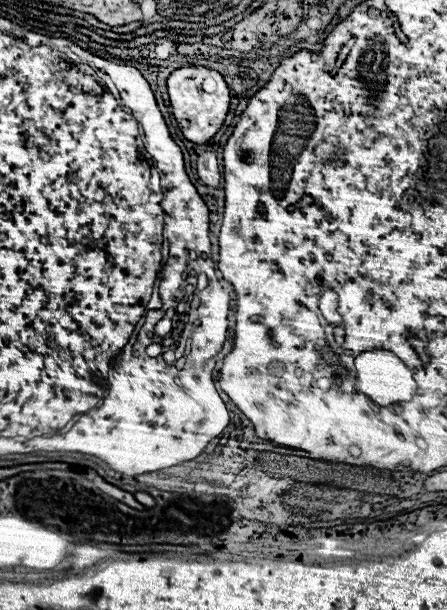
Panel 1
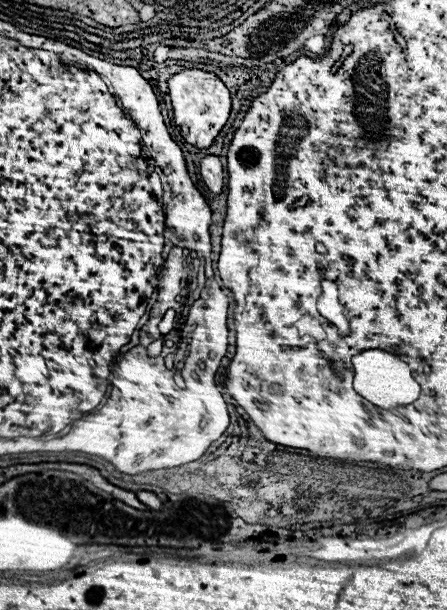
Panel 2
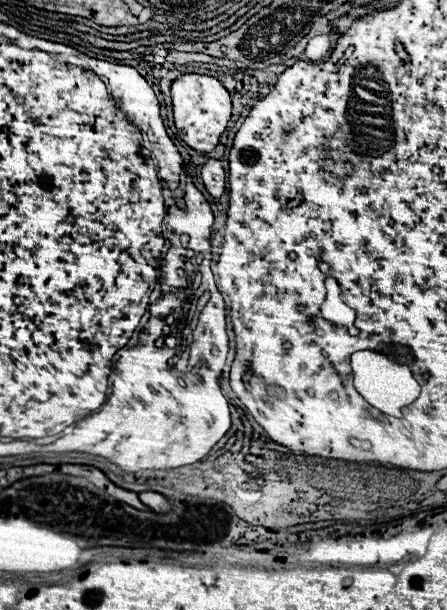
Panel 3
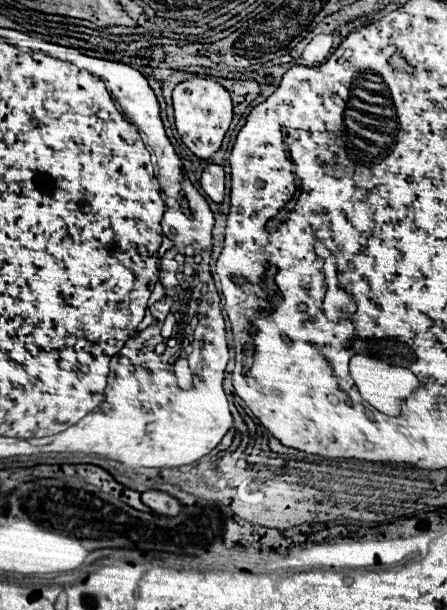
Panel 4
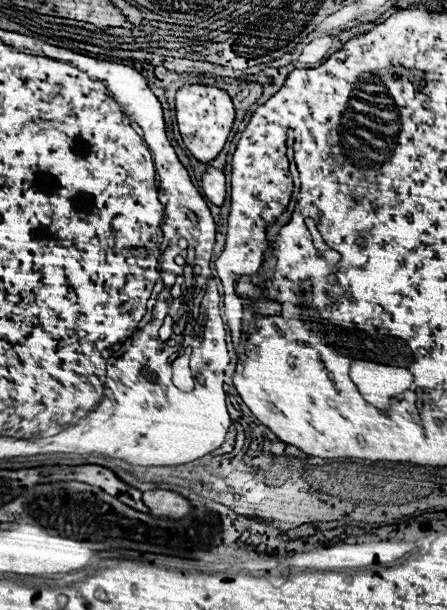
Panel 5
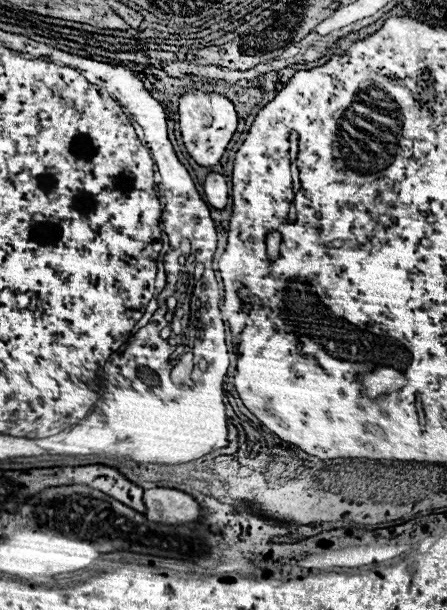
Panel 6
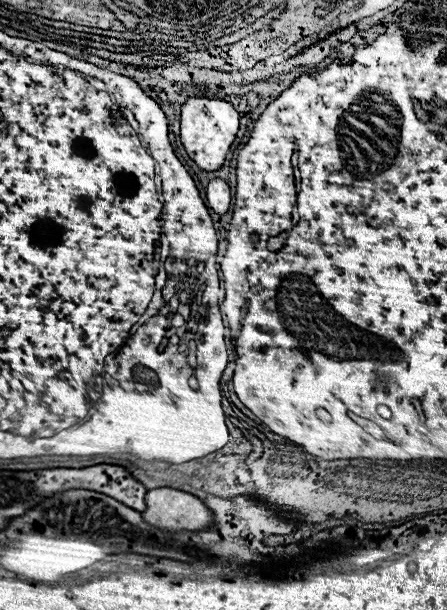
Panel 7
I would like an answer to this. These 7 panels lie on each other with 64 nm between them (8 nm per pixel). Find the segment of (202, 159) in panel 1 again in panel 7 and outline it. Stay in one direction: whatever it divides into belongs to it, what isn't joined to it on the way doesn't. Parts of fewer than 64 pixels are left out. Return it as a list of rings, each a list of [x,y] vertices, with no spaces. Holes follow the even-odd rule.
[[[222,178],[210,180],[206,186],[206,200],[214,212],[226,214],[230,208],[230,186]]]

